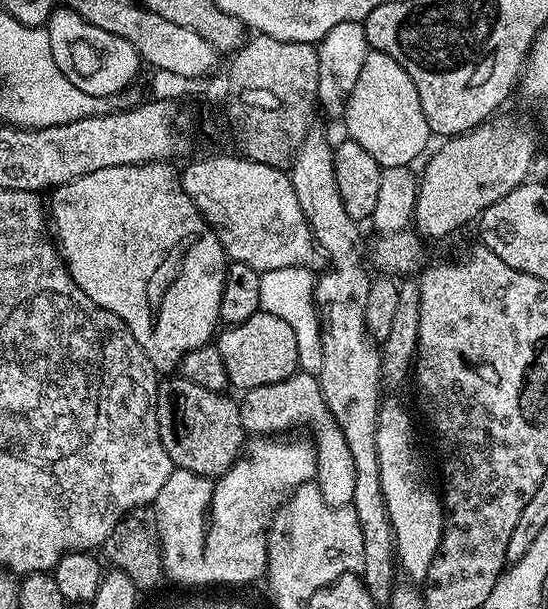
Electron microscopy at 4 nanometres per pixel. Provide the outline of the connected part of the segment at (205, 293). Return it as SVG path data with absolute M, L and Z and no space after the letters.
M165 160L98 168L98 172L55 187L50 194L50 226L74 284L78 284L94 304L114 312L114 316L128 325L134 340L138 340L142 352L146 352L158 372L175 371L186 352L205 345L213 337L218 326L226 265L220 238L204 221L172 165Z

